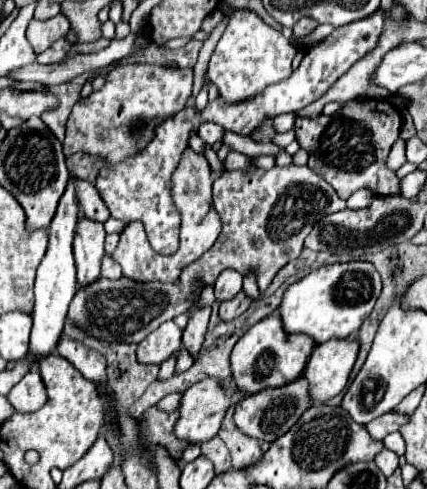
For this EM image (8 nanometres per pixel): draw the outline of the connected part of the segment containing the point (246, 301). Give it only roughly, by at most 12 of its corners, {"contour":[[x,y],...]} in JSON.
{"contour":[[245,291],[221,303],[219,315],[223,321],[239,317],[251,299]]}

